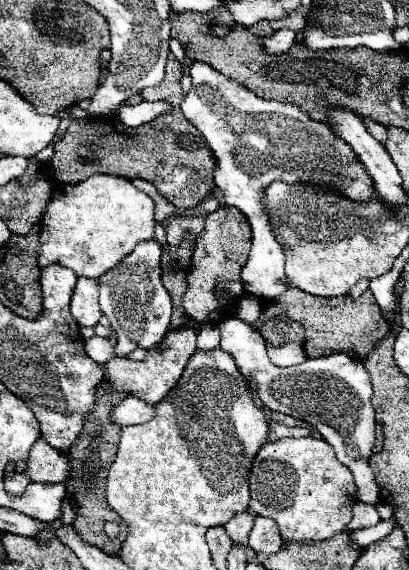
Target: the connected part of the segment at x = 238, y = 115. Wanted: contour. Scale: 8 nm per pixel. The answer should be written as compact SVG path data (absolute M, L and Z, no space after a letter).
M207 64L191 66L193 86L185 100L179 104L185 118L205 136L207 146L217 158L215 182L225 196L227 204L241 206L249 214L253 224L253 242L249 258L241 270L241 282L245 292L273 300L281 296L289 286L285 285L285 258L283 246L277 242L271 222L267 222L267 202L263 190L275 180L303 182L323 186L347 196L351 200L369 204L375 194L373 178L347 142L343 142L327 124L315 122L307 112L295 110L293 104L263 100L245 86L231 82L225 74L219 74Z

